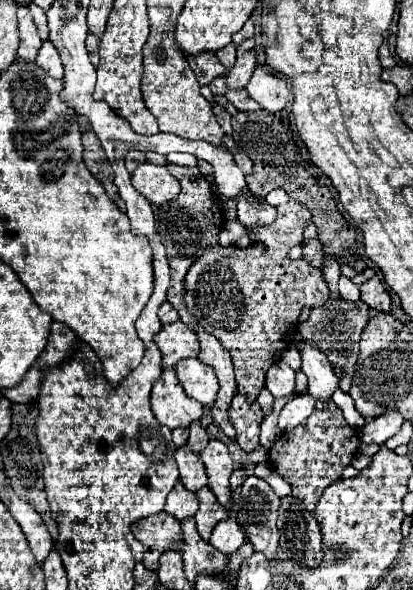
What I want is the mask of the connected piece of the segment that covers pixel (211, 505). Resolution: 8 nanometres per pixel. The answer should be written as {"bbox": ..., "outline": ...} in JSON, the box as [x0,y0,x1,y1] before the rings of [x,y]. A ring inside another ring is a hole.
{"bbox":[195,488,227,540],"outline":[[[209,488],[199,490],[197,492],[197,500],[199,500],[199,510],[195,514],[197,532],[201,534],[203,540],[209,540],[215,524],[227,518],[227,510],[223,506],[219,506],[215,494],[211,494]]]}

